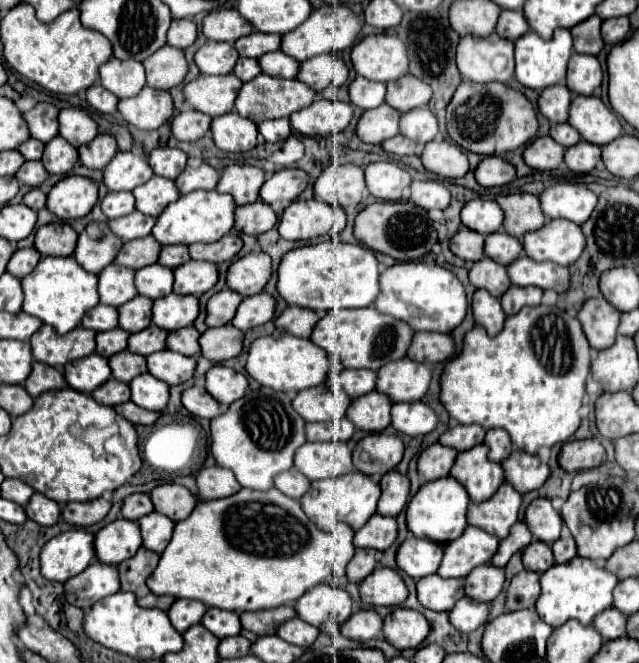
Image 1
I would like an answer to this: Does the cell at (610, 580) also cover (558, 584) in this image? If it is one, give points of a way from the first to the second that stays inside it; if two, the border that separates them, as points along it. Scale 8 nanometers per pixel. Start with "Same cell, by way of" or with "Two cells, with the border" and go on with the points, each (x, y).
Same cell, by way of (592, 577), (566, 583)

